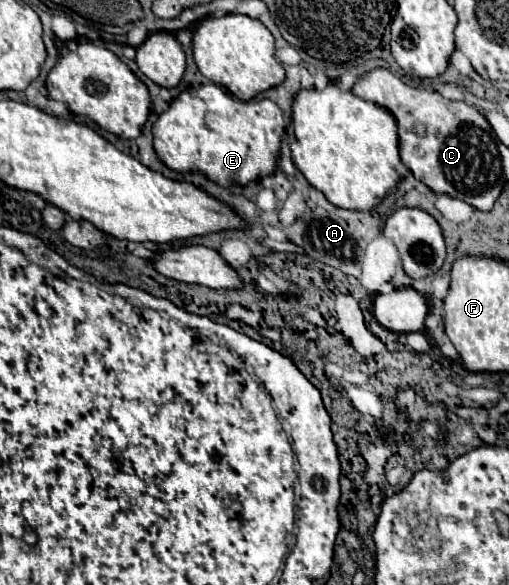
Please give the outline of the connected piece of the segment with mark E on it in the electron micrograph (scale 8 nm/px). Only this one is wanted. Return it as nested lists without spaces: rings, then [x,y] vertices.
[[[200,85],[182,91],[152,125],[154,149],[164,165],[178,173],[198,171],[210,181],[228,187],[272,175],[284,133],[280,107],[270,101],[240,101],[218,85]]]

